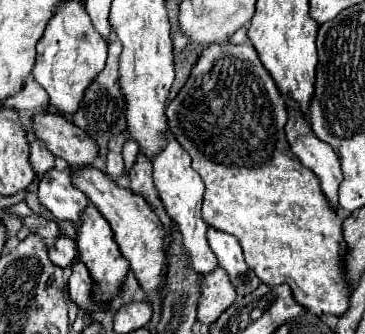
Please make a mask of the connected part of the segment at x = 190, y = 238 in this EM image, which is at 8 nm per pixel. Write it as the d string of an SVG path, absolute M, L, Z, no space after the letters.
M169 134L165 148L159 152L159 156L153 158L153 182L159 192L159 198L169 214L169 218L177 224L181 236L183 236L183 248L189 256L187 264L195 272L213 272L217 266L215 254L207 244L207 224L199 216L199 208L203 202L203 180L201 176L191 168L191 156L179 148L177 140Z

